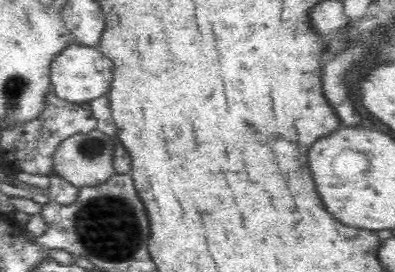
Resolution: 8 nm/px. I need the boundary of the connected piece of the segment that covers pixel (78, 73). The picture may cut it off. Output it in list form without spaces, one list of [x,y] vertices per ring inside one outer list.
[[[72,42],[54,57],[50,66],[50,80],[55,95],[68,103],[89,102],[106,95],[113,83],[113,62],[104,56],[98,46],[86,46]]]

